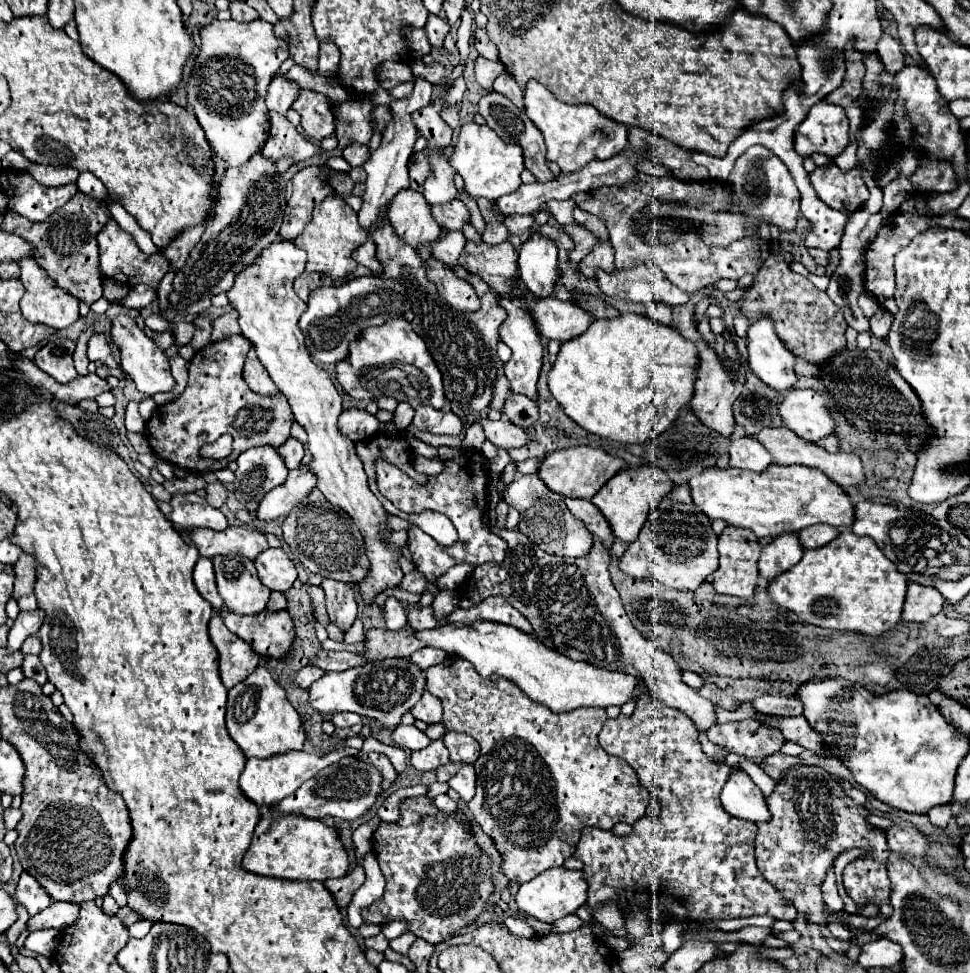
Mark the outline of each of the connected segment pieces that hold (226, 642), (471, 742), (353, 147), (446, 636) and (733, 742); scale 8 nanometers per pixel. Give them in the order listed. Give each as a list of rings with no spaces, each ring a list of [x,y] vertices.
[[[217,614],[209,620],[209,634],[211,642],[219,652],[221,682],[227,690],[231,690],[235,684],[243,682],[249,674],[253,674],[259,664],[259,656],[241,638],[235,638],[235,634],[231,634],[223,626],[223,622],[219,622]]]
[[[447,732],[443,736],[443,742],[449,750],[449,762],[463,762],[473,764],[479,758],[479,744],[475,738],[459,732]]]
[[[351,142],[349,146],[343,148],[343,158],[351,166],[363,166],[363,162],[367,162],[367,158],[369,158],[369,146],[359,144],[359,142]]]
[[[495,622],[445,624],[441,628],[423,630],[417,634],[427,646],[441,648],[451,656],[467,658],[483,678],[497,674],[515,682],[531,700],[545,704],[553,712],[571,712],[585,706],[623,706],[625,702],[635,700],[635,688],[639,684],[639,678],[623,672],[603,670],[589,662],[571,660],[555,650],[549,650],[535,636],[523,634],[513,626],[503,626]]]
[[[753,718],[715,724],[711,730],[707,730],[707,736],[713,744],[723,746],[727,752],[737,756],[745,756],[757,766],[763,764],[767,756],[779,752],[785,742],[781,730],[761,724]]]

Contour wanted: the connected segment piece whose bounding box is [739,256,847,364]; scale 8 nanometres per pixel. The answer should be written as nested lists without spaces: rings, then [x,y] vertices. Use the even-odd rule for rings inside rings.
[[[769,256],[763,268],[755,274],[753,284],[739,300],[739,310],[749,322],[769,316],[775,322],[775,334],[785,344],[785,348],[811,364],[827,364],[845,348],[847,322],[839,306],[833,304],[827,292],[817,290],[811,280],[795,274],[783,260],[775,256]]]

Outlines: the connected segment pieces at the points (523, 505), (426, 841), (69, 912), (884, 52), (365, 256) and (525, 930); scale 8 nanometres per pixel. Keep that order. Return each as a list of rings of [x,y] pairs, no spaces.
[[[515,476],[513,482],[505,488],[503,500],[519,512],[521,520],[517,528],[547,554],[557,554],[565,558],[581,558],[589,554],[593,546],[593,536],[585,526],[581,526],[581,522],[575,522],[575,518],[567,514],[563,498],[555,492],[549,492],[549,488],[543,484],[543,480],[539,480],[539,476]]]
[[[427,796],[405,798],[399,804],[399,812],[399,820],[381,822],[371,836],[373,852],[387,880],[387,888],[383,898],[361,910],[363,922],[385,926],[393,920],[405,920],[417,938],[423,938],[429,944],[439,944],[447,940],[447,934],[473,924],[473,920],[483,912],[487,898],[493,894],[489,858],[477,846],[475,838],[463,830],[461,822],[447,814],[439,814]]]
[[[53,902],[47,910],[35,914],[27,922],[27,932],[43,930],[43,928],[57,928],[63,930],[65,926],[71,926],[79,916],[79,906],[71,906],[69,902]]]
[[[886,32],[881,34],[879,42],[877,42],[877,54],[881,56],[885,70],[889,70],[891,74],[896,74],[905,67],[905,56],[901,52],[901,44]]]
[[[367,236],[367,240],[353,250],[353,258],[357,264],[369,268],[373,272],[373,276],[381,276],[383,274],[383,266],[379,264],[379,260],[375,258],[375,242],[371,236]]]
[[[505,918],[505,926],[509,928],[511,934],[515,936],[521,936],[521,938],[531,938],[535,936],[535,930],[525,922],[525,920],[517,920],[517,918]]]

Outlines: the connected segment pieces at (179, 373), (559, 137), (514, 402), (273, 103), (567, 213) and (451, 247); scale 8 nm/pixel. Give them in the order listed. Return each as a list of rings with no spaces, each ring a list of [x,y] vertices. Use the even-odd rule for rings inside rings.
[[[177,356],[171,358],[171,372],[175,378],[175,388],[169,392],[171,396],[167,396],[167,398],[175,400],[185,390],[185,384],[187,384],[187,360],[177,358]]]
[[[529,82],[525,90],[525,112],[531,122],[541,130],[547,144],[547,160],[557,162],[563,172],[575,172],[591,160],[607,160],[627,150],[627,128],[609,120],[589,104],[569,106],[557,100],[539,82]]]
[[[509,394],[507,402],[505,402],[505,416],[521,426],[521,428],[531,428],[537,420],[539,420],[539,408],[537,408],[537,402],[527,398],[525,394]]]
[[[277,72],[267,90],[267,110],[285,114],[297,96],[299,96],[299,86],[293,80],[289,80],[287,74]]]
[[[571,199],[566,201],[550,200],[546,205],[558,223],[567,225],[574,222],[572,213],[575,203]]]
[[[451,230],[451,232],[447,232],[443,238],[439,238],[439,240],[433,244],[431,254],[433,254],[435,258],[443,260],[445,264],[449,264],[451,268],[455,268],[455,266],[457,266],[457,258],[459,258],[463,246],[465,246],[465,236],[463,236],[463,232],[461,232],[461,230],[459,230],[459,232],[457,232],[457,230]]]

